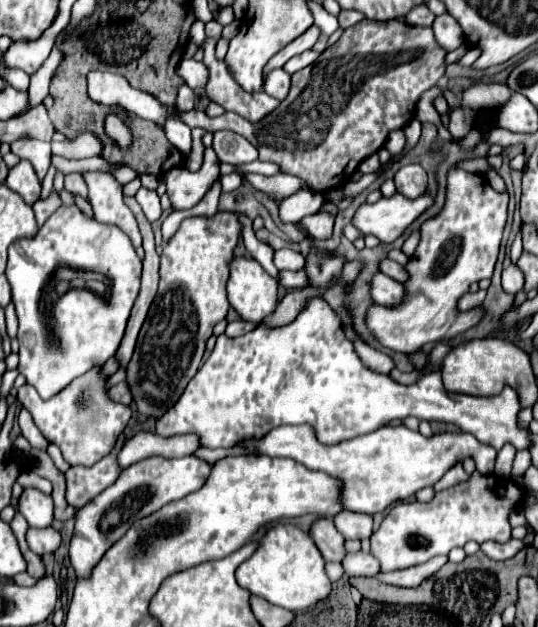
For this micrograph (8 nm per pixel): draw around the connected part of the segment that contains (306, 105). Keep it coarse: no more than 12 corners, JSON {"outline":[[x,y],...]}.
{"outline":[[357,24],[275,112],[181,112],[343,186],[445,72],[431,28]]}

